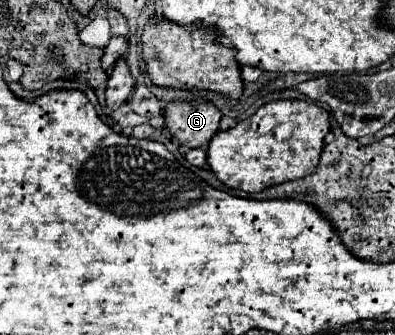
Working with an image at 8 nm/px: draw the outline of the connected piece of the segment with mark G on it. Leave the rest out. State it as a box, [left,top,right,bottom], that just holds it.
[163,101,221,147]

